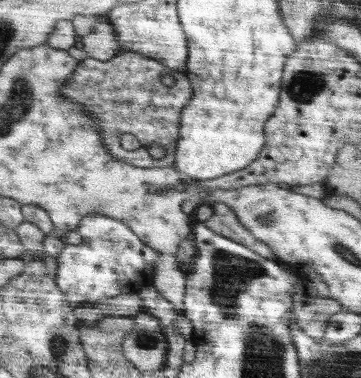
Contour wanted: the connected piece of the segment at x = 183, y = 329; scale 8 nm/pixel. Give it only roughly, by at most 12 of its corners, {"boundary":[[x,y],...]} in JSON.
{"boundary":[[155,287],[137,293],[143,311],[160,319],[160,327],[178,327],[187,341],[192,324]]}

